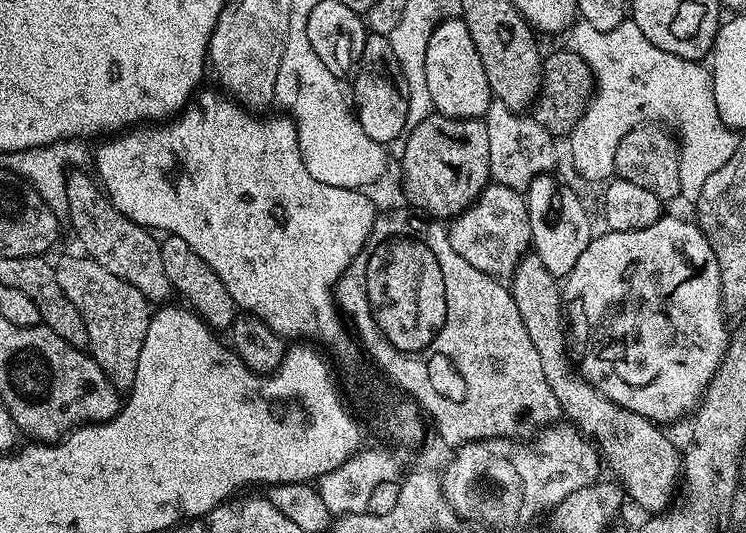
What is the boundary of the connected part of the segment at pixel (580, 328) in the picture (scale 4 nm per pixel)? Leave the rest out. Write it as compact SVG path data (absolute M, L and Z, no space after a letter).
M664 214L661 215L658 222L654 222L654 226L646 226L642 230L630 230L629 232L604 230L601 236L600 233L593 235L590 246L586 246L586 250L582 250L578 263L575 264L572 273L566 277L566 283L562 288L562 299L566 305L566 332L570 337L571 351L578 357L580 375L585 380L589 380L606 399L622 402L624 407L634 414L642 414L653 424L661 426L668 426L671 420L678 419L683 412L691 413L704 399L704 392L707 391L708 384L719 370L720 363L724 361L730 341L728 324L724 321L726 313L724 295L720 292L722 278L718 270L718 258L714 258L714 250L706 238L706 234L702 234L700 225L691 219L688 220L679 220L676 216Z

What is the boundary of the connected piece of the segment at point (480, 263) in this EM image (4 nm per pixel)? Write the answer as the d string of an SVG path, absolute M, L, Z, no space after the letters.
M493 182L465 212L447 225L447 229L450 246L454 246L474 270L482 270L487 276L511 277L520 259L532 247L527 199L519 191Z

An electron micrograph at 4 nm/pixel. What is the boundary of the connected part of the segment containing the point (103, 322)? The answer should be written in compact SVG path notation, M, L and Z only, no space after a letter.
M79 255L64 256L60 261L55 261L58 286L62 286L62 294L66 294L66 298L70 298L70 302L74 302L78 314L82 314L82 322L86 322L87 351L92 359L98 362L98 366L106 374L106 378L117 390L131 390L142 354L142 344L146 342L146 330L152 321L150 302L137 288L130 286L130 282L116 277L115 274L110 274L110 270L98 266L98 262L91 260L88 255Z

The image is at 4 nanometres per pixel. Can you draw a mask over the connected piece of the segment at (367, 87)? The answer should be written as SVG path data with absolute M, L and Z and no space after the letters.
M365 35L355 76L356 81L353 82L352 88L350 84L350 100L362 130L366 130L366 134L370 134L370 138L374 138L376 144L391 146L396 139L397 143L406 132L408 87L406 78L402 78L402 66L398 66L398 58L390 47L388 37Z

